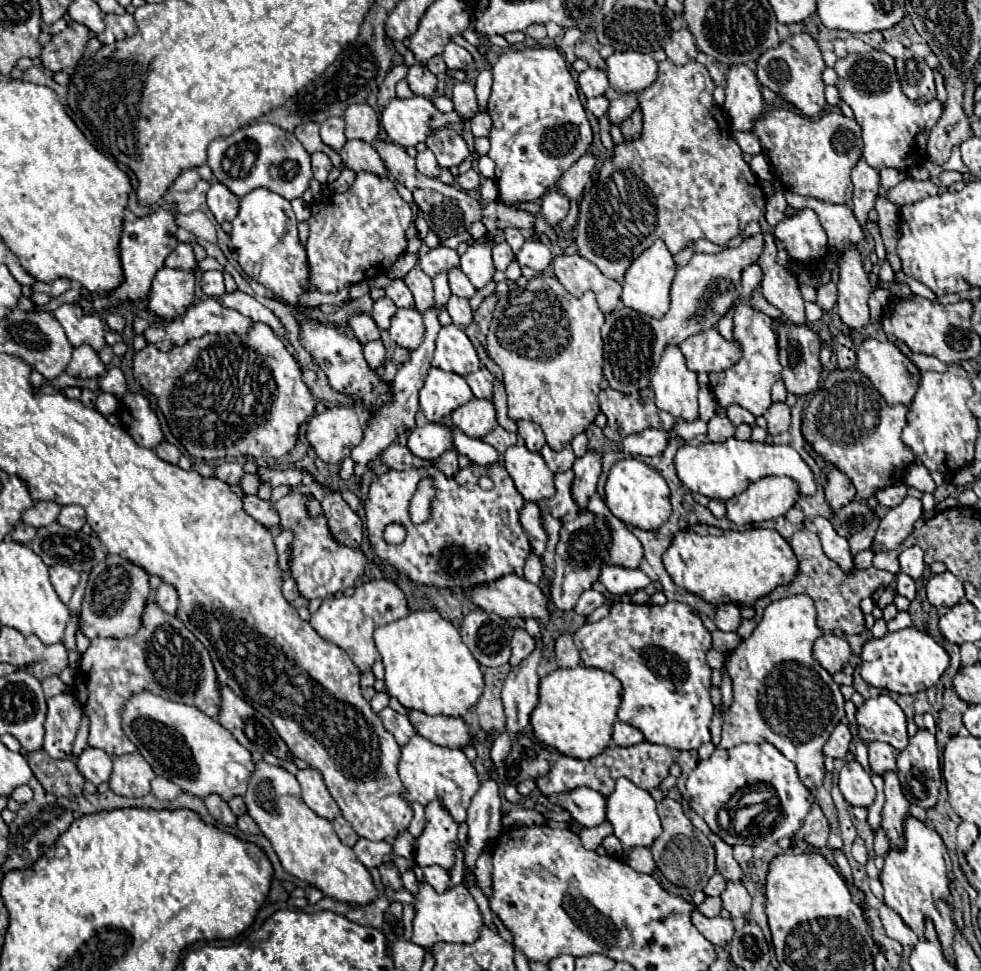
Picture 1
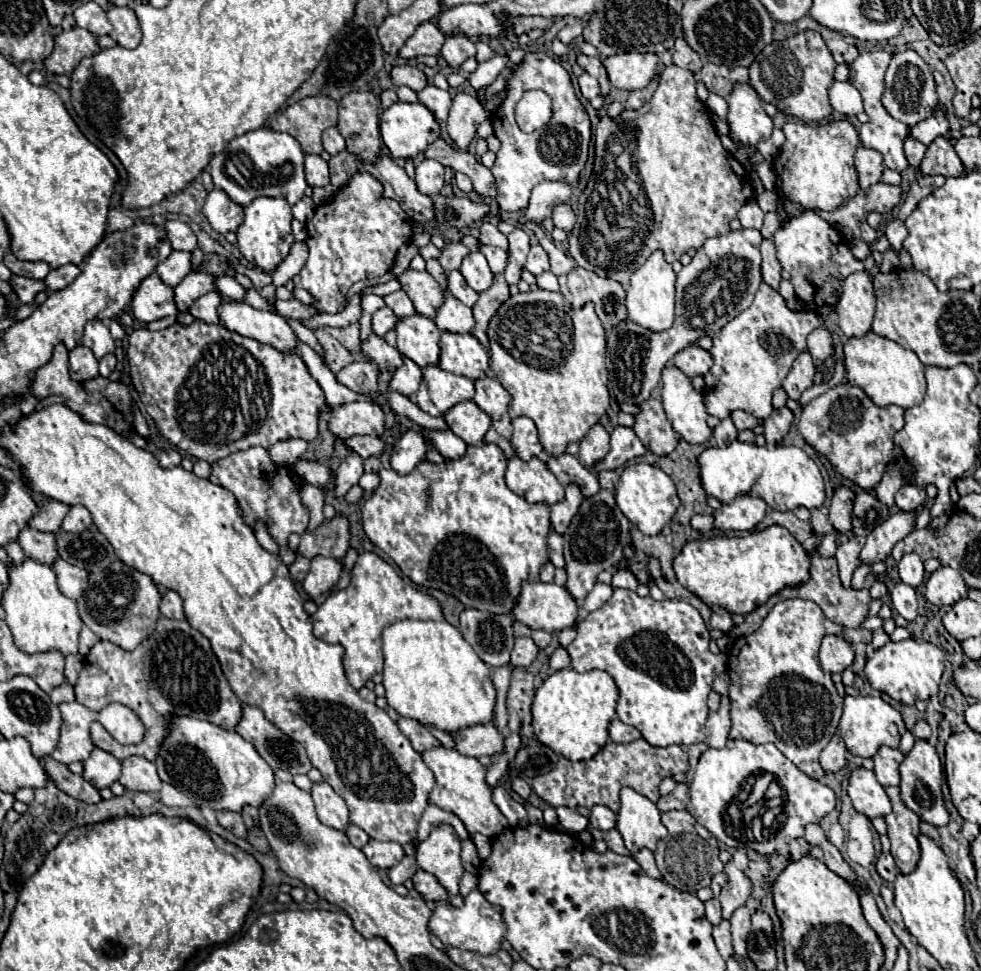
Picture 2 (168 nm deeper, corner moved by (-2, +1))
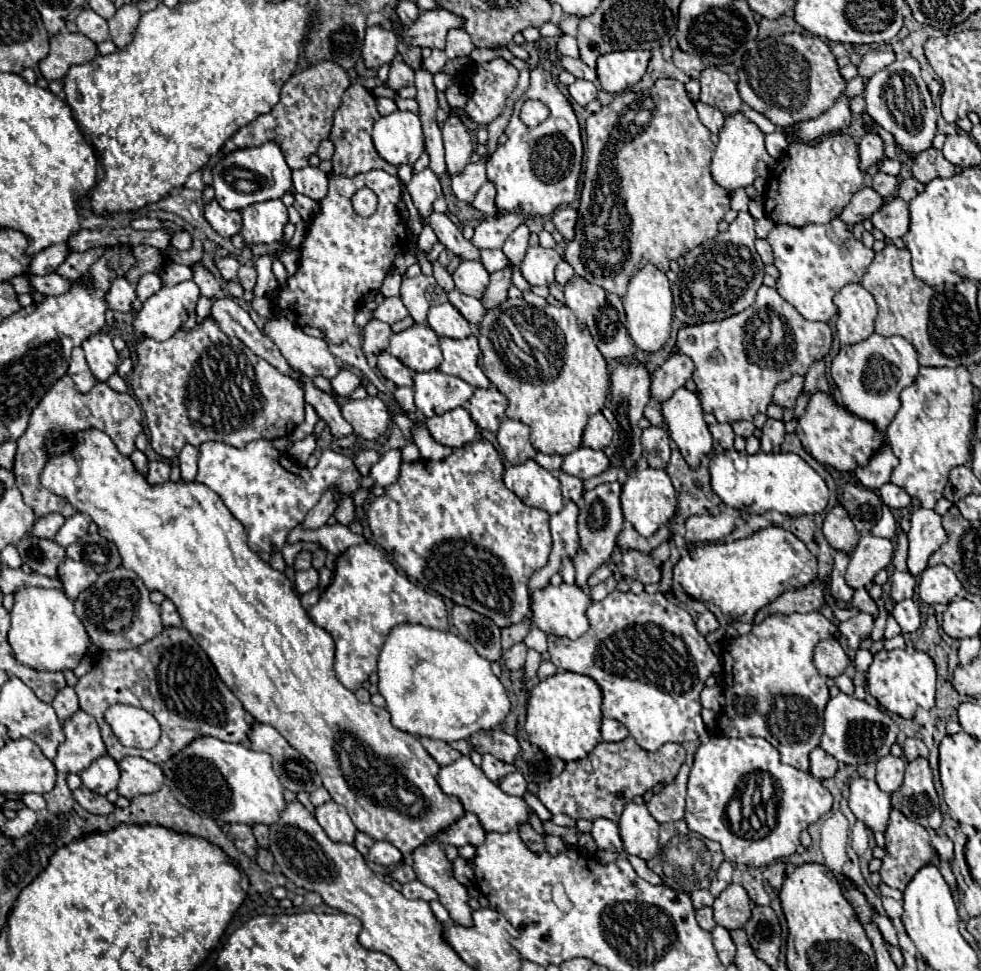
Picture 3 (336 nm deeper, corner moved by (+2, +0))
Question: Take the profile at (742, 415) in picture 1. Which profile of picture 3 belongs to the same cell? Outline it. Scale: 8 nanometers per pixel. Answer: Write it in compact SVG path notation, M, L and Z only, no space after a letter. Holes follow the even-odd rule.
M735 421L735 423L731 423L731 427L733 427L735 435L741 435L745 439L755 433L755 425L751 421Z

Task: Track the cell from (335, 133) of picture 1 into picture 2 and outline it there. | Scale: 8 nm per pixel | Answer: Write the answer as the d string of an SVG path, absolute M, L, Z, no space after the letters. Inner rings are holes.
M327 128L327 130L323 132L323 146L325 146L325 150L327 150L331 156L335 156L337 152L341 152L341 150L345 148L345 140L343 140L343 136L339 134L337 128Z

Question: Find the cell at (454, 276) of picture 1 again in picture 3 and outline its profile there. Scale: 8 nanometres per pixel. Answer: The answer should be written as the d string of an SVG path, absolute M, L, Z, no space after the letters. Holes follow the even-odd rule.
M453 289L453 291L449 291L449 301L451 301L451 305L453 305L455 309L459 309L459 313L461 313L469 323L475 323L475 325L481 323L483 315L485 315L485 309L483 309L483 305L481 305L479 299L469 297L469 295L463 295L463 293L459 293L457 289Z

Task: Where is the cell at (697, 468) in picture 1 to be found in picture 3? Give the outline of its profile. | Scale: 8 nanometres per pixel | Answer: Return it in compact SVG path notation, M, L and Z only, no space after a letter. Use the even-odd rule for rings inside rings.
M735 449L711 457L711 487L719 499L735 509L747 509L759 503L759 513L779 511L783 515L817 515L827 507L829 491L825 481L795 453L739 453Z

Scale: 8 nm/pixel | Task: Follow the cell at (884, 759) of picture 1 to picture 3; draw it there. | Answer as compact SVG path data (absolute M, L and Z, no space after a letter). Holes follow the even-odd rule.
M885 755L877 761L877 785L885 793L893 793L899 789L905 773L905 761L895 755Z

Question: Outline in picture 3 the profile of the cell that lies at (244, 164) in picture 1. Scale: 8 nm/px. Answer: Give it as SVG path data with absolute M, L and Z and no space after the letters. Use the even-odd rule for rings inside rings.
M267 141L259 147L235 149L235 151L223 155L221 161L213 167L211 175L213 175L215 199L219 201L219 205L223 209L243 211L245 207L259 203L259 201L281 199L287 191L293 189L291 169L285 161L281 147L275 141Z

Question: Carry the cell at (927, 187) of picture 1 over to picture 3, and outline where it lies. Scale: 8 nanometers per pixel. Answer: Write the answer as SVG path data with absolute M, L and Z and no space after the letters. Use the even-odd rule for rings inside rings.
M863 187L851 197L851 201L845 205L839 217L849 229L853 229L857 223L865 221L865 217L871 219L871 215L879 211L883 203L883 197L873 187Z

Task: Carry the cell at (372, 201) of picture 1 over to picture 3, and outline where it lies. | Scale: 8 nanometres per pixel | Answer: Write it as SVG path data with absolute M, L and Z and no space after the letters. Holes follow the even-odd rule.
M369 171L369 173L359 173L355 177L345 177L345 175L331 175L329 177L329 193L321 201L321 211L317 217L309 223L305 241L301 243L301 265L295 277L287 279L287 287L279 291L275 297L275 313L279 317L285 317L293 321L299 327L319 327L327 333L329 343L343 343L351 333L357 333L357 327L353 325L353 317L359 311L359 301L371 293L377 291L385 279L385 275L391 271L393 261L399 253L407 251L409 245L409 231L407 223L397 211L397 201L401 197L401 187L399 179L385 173L385 171ZM369 187L375 191L379 197L377 211L371 217L361 217L355 213L351 207L351 197L361 189Z

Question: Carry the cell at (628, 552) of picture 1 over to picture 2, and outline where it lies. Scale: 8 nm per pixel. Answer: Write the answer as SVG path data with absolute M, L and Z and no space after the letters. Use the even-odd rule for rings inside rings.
M563 454L559 458L551 456L549 460L549 470L557 476L557 480L567 486L567 484L577 484L581 488L581 494L585 498L593 496L599 492L599 482L597 482L597 476L593 472L589 472L585 466L579 464L579 460L575 456L569 456L569 454Z

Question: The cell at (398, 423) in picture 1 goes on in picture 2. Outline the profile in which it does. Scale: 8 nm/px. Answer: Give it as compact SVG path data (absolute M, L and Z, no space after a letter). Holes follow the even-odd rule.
M355 452L351 456L347 456L339 468L335 470L335 488L333 488L333 496L339 498L339 496L345 496L347 490L359 482L363 474L363 458L357 456Z

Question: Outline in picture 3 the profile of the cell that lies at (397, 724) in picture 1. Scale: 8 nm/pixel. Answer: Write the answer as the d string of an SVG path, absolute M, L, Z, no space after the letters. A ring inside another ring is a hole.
M419 737L421 745L425 747L425 751L439 763L439 765L449 765L453 763L461 753L451 749L445 741L437 741L437 739L429 739L429 737Z

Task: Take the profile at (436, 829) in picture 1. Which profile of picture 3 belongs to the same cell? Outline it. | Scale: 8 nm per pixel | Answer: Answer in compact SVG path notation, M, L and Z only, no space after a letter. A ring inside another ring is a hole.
M435 841L413 851L413 869L421 883L439 893L441 905L459 925L473 925L471 907L467 905L467 889L453 877L453 865L443 847Z

